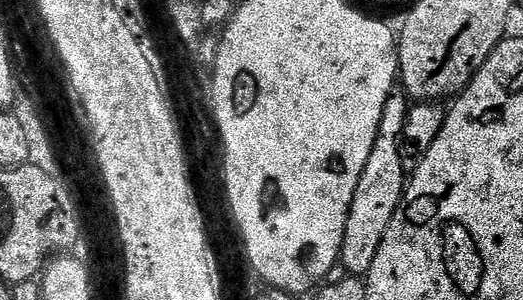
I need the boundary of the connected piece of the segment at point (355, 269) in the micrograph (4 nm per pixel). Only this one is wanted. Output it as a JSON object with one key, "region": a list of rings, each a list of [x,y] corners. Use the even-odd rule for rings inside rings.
{"region":[[[393,92],[386,100],[386,108],[382,108],[382,124],[374,140],[374,152],[370,152],[370,160],[366,160],[366,168],[362,168],[362,180],[358,180],[358,188],[354,188],[354,200],[346,216],[339,265],[349,275],[368,275],[374,256],[378,256],[378,244],[382,244],[382,236],[386,236],[386,228],[390,228],[390,220],[404,199],[406,171],[398,156],[398,148],[409,105],[409,99],[403,93]]]}

